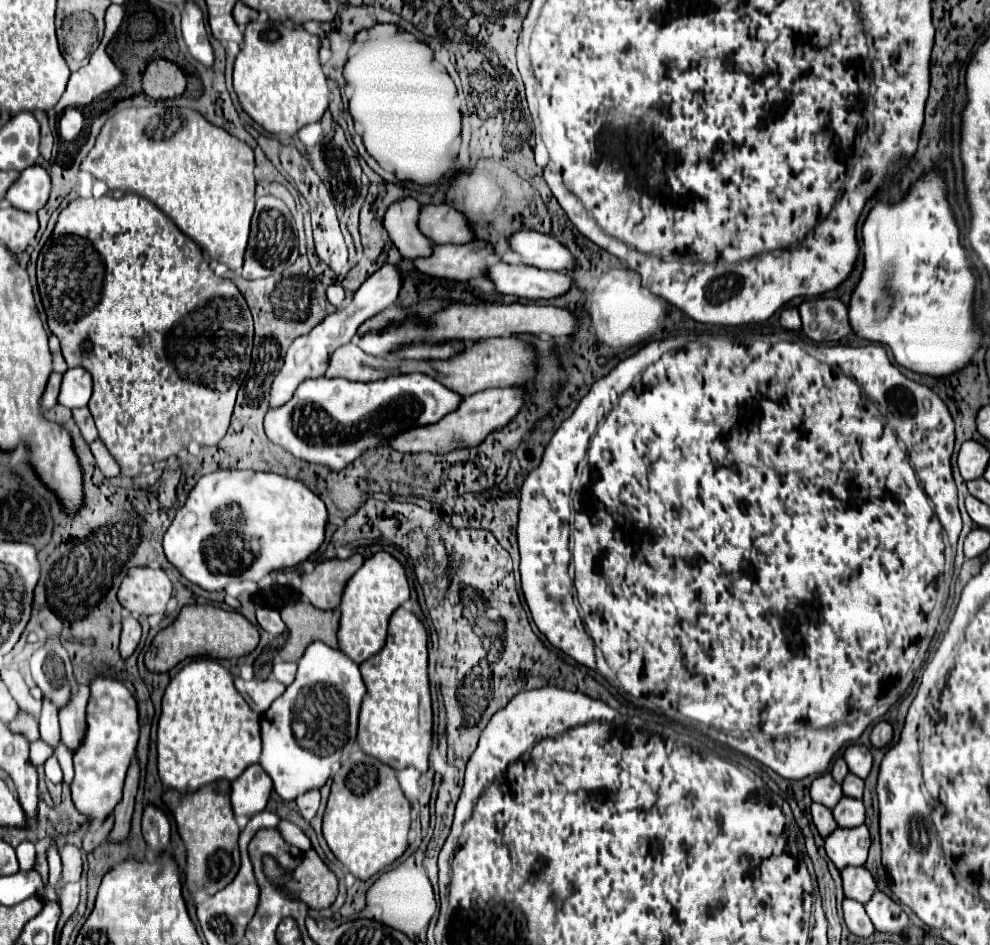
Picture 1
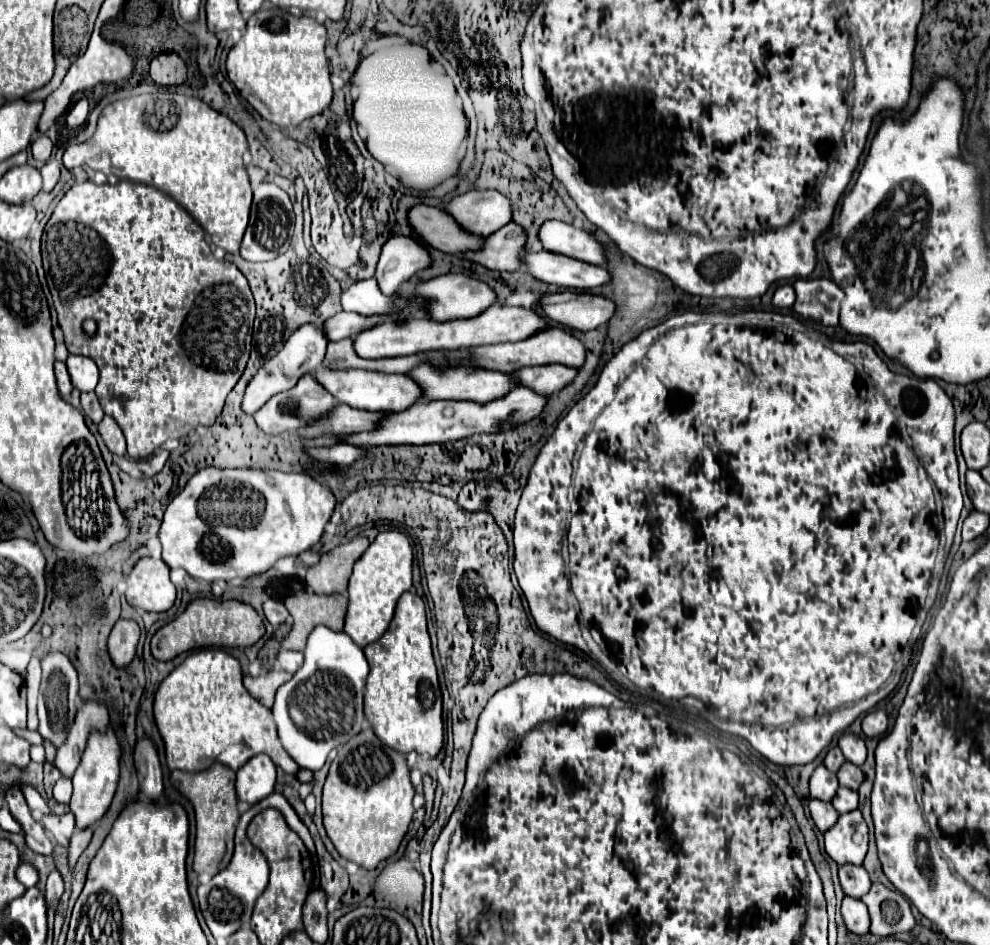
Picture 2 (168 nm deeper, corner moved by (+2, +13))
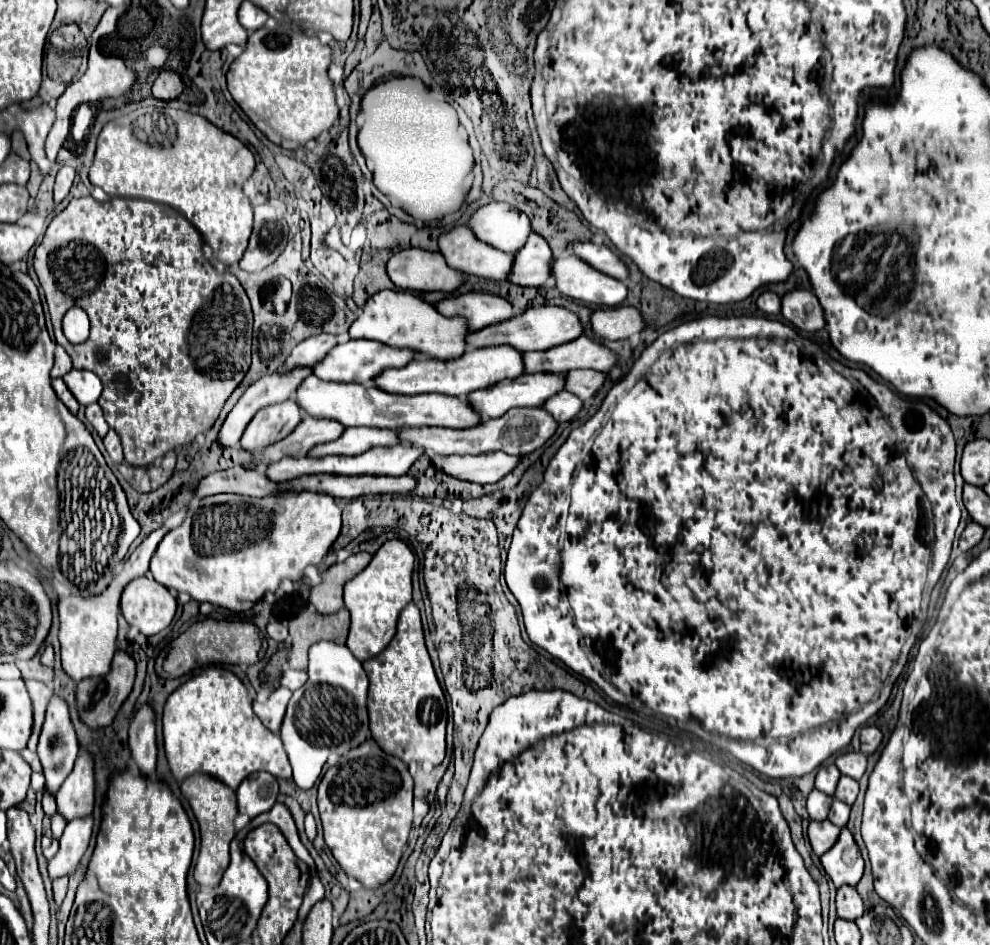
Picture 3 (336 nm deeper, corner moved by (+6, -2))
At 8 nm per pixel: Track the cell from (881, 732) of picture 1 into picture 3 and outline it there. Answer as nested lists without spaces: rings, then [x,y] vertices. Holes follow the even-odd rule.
[[[868,725],[860,731],[860,749],[862,749],[862,753],[866,753],[866,755],[874,753],[880,747],[880,743],[882,743],[882,733],[876,725]]]

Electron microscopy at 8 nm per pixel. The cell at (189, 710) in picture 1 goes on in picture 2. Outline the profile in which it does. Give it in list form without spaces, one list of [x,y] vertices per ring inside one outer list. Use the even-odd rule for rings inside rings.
[[[206,648],[206,650],[196,650],[196,652],[188,654],[186,660],[180,666],[176,666],[162,680],[162,684],[158,686],[156,696],[154,696],[154,720],[156,720],[158,732],[164,740],[168,768],[198,772],[198,770],[208,768],[212,762],[220,762],[220,764],[230,766],[232,770],[238,770],[252,756],[268,754],[274,760],[274,764],[280,766],[284,772],[288,772],[288,774],[298,772],[298,766],[284,752],[284,748],[278,740],[272,712],[266,706],[262,706],[258,700],[254,700],[248,694],[248,690],[244,688],[240,662],[218,648]]]

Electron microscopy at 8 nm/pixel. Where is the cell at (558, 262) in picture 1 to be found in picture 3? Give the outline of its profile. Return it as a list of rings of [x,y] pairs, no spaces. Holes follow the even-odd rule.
[[[584,241],[584,243],[574,243],[572,251],[574,251],[574,255],[584,259],[598,271],[602,271],[614,279],[626,281],[630,277],[628,265],[606,245],[596,245],[592,241]]]

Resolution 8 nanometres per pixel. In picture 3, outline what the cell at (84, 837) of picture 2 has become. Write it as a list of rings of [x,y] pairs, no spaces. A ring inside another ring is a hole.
[[[68,877],[54,879],[54,883],[52,883],[52,891],[54,891],[54,903],[56,903],[56,907],[60,907],[60,903],[64,901],[66,887],[68,887]]]

